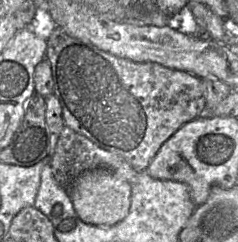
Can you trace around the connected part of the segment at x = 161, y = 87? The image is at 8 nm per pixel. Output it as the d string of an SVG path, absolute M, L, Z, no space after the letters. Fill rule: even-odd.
M60 27L53 30L46 43L45 59L52 69L53 94L60 102L64 124L102 149L118 154L137 172L145 171L163 143L206 108L202 79L193 74L114 56L69 36Z

